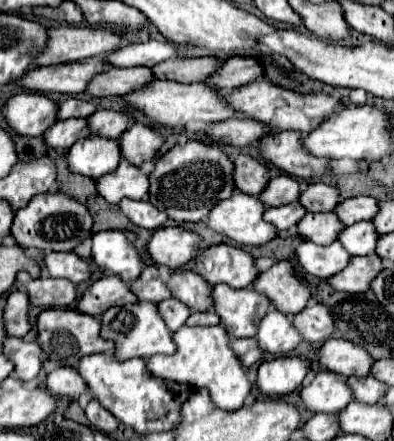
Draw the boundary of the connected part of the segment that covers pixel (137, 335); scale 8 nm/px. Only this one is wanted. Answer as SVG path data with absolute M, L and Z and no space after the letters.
M140 301L122 307L112 307L102 315L102 337L112 339L116 343L116 359L132 359L132 357L152 357L156 353L172 355L176 351L176 343L172 341L172 331L164 325L160 311L156 311L158 303Z

